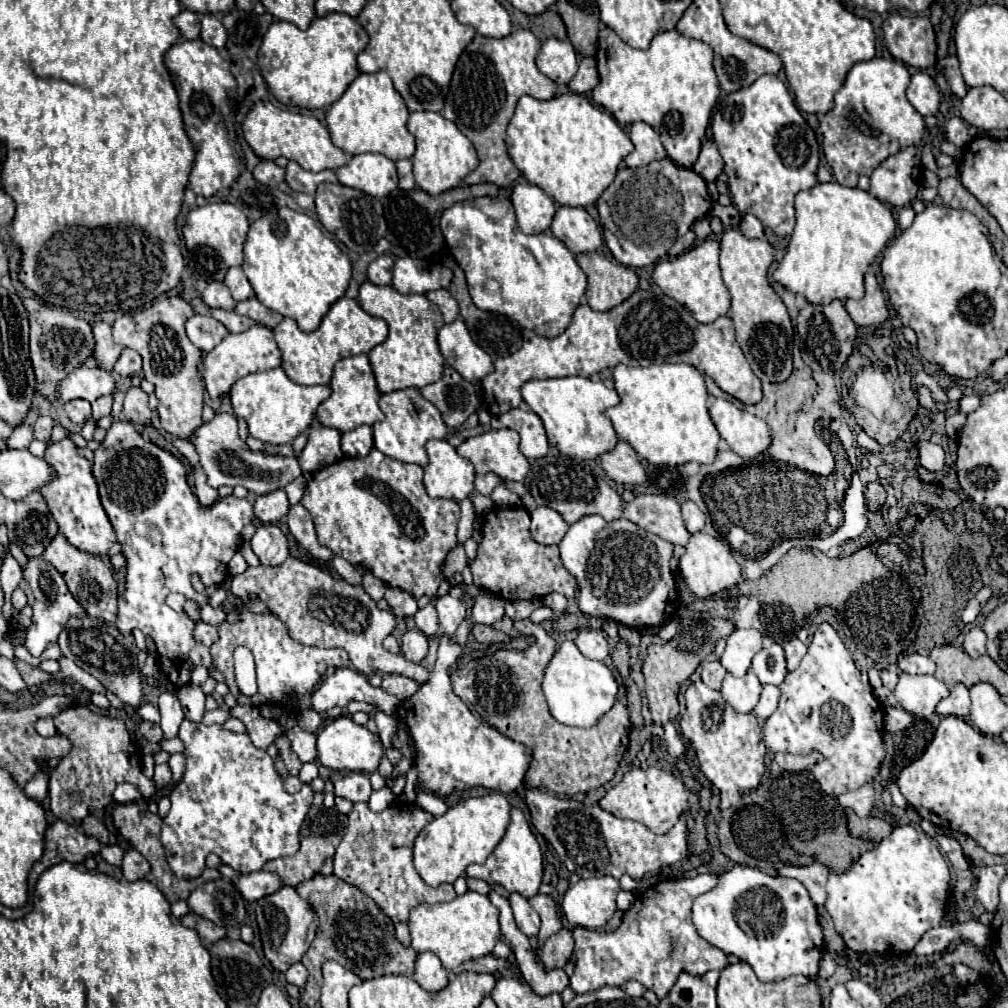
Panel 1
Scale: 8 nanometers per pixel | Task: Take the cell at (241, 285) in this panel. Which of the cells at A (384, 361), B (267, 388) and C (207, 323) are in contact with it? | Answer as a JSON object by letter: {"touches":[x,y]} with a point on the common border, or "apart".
{"A":"apart","B":"apart","C":"apart"}

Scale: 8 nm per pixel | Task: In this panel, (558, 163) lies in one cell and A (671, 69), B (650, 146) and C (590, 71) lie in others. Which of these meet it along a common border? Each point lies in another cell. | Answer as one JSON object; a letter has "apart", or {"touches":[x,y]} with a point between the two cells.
{"A":{"touches":[607,111]},"B":{"touches":[631,143]},"C":{"touches":[578,93]}}

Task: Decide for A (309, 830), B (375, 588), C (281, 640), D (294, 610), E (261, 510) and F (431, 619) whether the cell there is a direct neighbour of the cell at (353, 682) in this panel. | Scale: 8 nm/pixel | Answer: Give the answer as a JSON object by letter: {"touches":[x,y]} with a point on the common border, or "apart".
{"A":"apart","B":"apart","C":{"touches":[326,674]},"D":{"touches":[358,671]},"E":"apart","F":"apart"}

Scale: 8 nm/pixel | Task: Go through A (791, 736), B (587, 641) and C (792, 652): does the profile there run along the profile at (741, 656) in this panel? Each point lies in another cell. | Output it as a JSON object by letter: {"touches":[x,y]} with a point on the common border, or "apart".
{"A":"apart","B":"apart","C":"apart"}

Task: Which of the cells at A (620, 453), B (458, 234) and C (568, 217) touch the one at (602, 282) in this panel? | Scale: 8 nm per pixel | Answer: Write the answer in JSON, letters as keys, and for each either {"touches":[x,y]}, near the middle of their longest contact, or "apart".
{"A":"apart","B":{"touches":[583,273]},"C":{"touches":[587,251]}}

